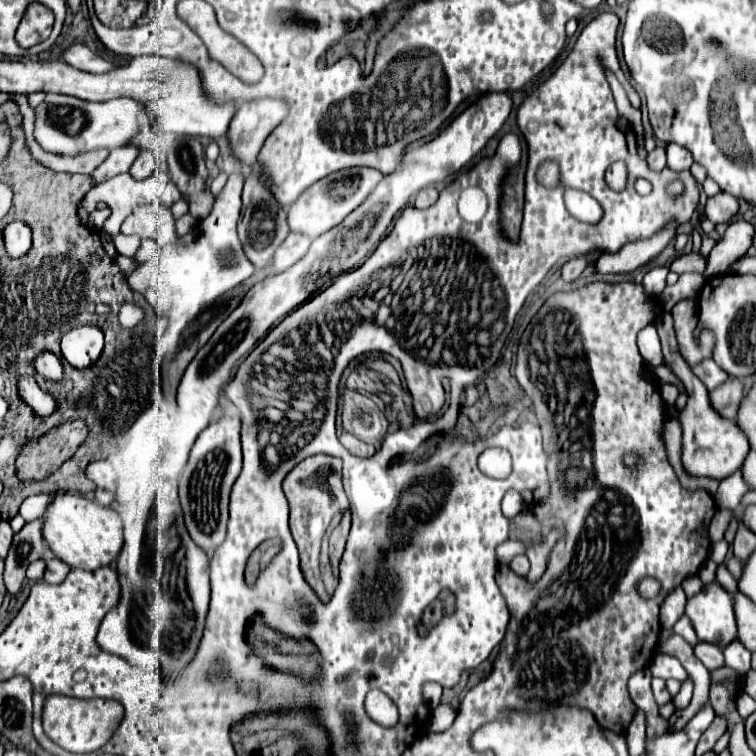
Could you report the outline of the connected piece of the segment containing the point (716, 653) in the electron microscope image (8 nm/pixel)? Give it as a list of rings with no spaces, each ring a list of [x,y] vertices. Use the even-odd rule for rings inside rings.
[[[697,642],[695,646],[695,656],[709,668],[709,670],[717,670],[724,665],[723,648],[711,642]]]

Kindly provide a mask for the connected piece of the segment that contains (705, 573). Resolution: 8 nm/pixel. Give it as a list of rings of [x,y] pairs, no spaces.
[[[709,558],[709,560],[699,568],[697,576],[701,578],[701,582],[703,582],[703,584],[707,584],[707,582],[713,582],[713,580],[715,580],[715,570],[717,570],[717,564]]]

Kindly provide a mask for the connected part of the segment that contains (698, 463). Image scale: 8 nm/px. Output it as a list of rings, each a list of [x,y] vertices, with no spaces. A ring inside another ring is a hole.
[[[665,312],[657,322],[655,322],[657,330],[659,330],[659,338],[663,344],[663,354],[665,360],[671,362],[671,370],[675,372],[675,376],[685,384],[687,392],[689,392],[689,400],[687,406],[678,414],[671,405],[667,406],[667,414],[669,418],[681,420],[683,424],[683,466],[689,474],[695,476],[711,476],[711,478],[727,478],[729,474],[733,474],[737,468],[741,468],[747,452],[749,452],[749,440],[743,434],[743,430],[739,428],[739,424],[735,420],[723,418],[709,400],[709,390],[703,386],[703,382],[699,382],[697,376],[691,374],[689,364],[683,360],[683,356],[677,350],[677,340],[675,340],[675,330],[673,330],[673,322],[671,322],[671,314]]]

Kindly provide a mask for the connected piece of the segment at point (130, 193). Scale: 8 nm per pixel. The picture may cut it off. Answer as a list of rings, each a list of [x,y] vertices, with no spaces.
[[[119,174],[103,182],[103,186],[91,188],[85,194],[81,206],[91,214],[95,212],[97,202],[105,202],[113,210],[113,214],[105,220],[103,230],[109,236],[113,236],[121,232],[123,220],[131,214],[135,206],[157,200],[157,194],[161,198],[161,192],[163,192],[163,184],[155,176],[147,180],[135,180],[131,178],[131,174]]]

